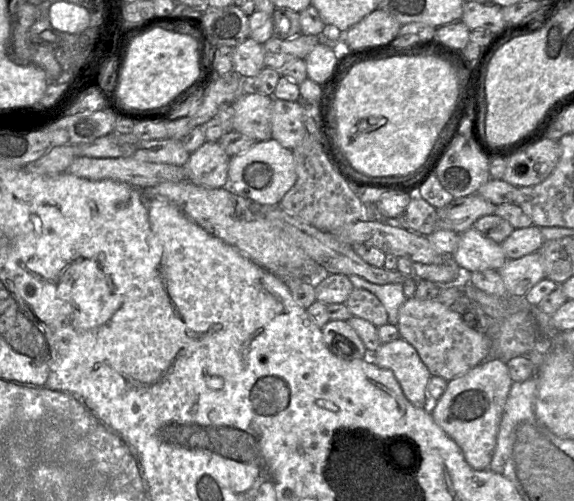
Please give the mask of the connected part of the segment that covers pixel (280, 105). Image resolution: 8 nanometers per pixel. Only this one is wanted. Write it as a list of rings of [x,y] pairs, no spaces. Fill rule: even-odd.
[[[273,98],[271,125],[272,138],[293,151],[306,135],[302,102]]]

